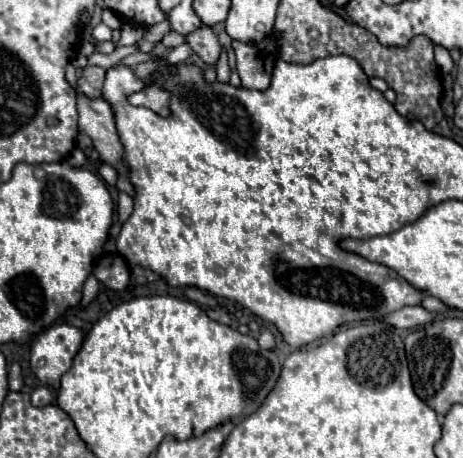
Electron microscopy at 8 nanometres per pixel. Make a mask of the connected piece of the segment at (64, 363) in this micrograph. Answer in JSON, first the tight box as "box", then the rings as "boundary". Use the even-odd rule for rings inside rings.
{"box":[31,323,83,387],"boundary":[[[57,323],[31,345],[31,371],[43,381],[57,387],[63,373],[69,371],[73,357],[83,345],[83,331],[69,323]]]}

